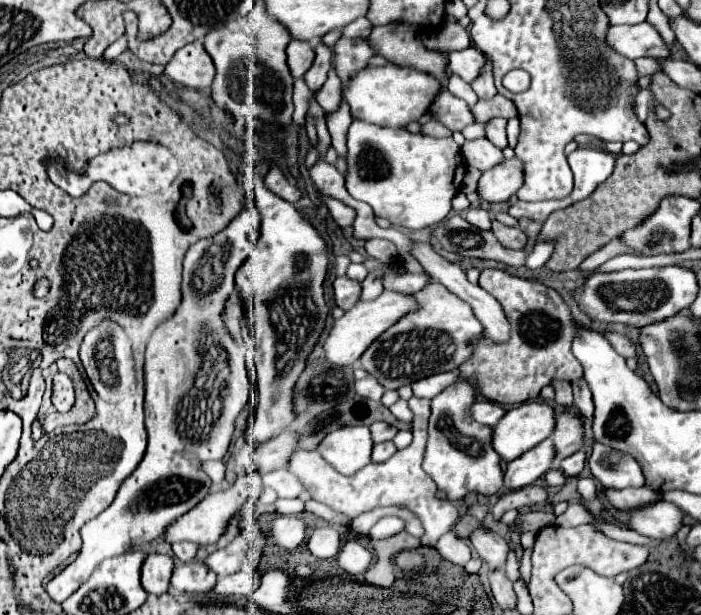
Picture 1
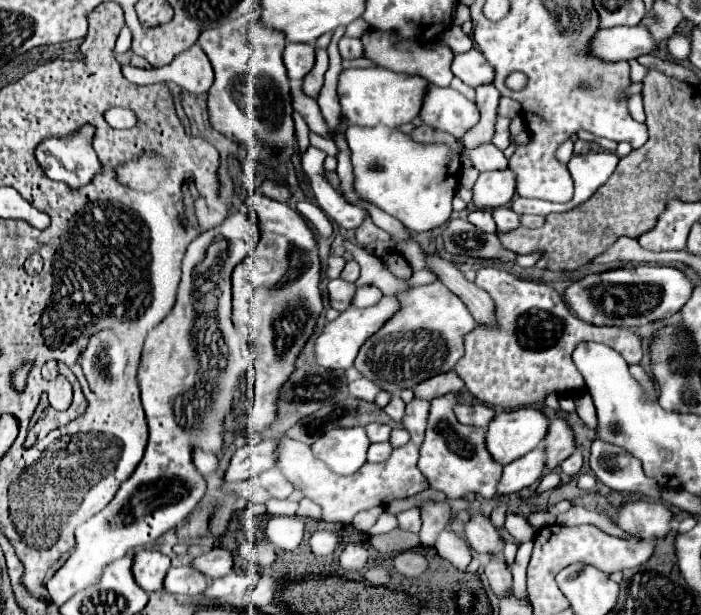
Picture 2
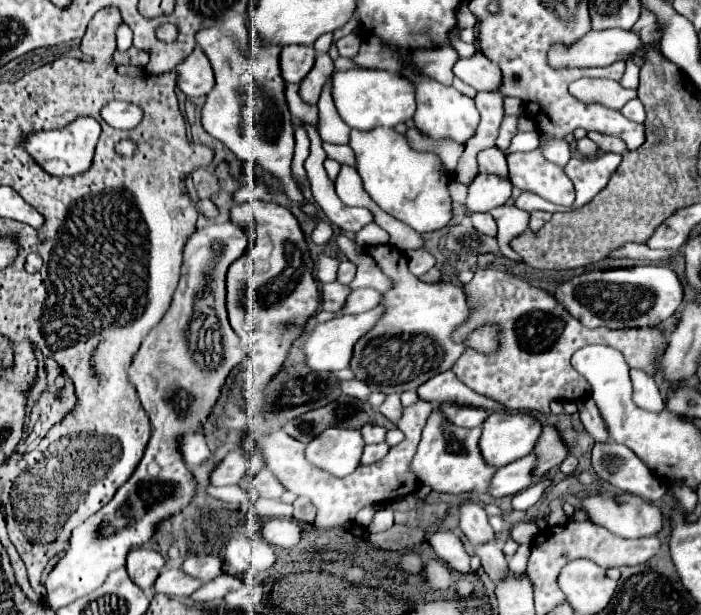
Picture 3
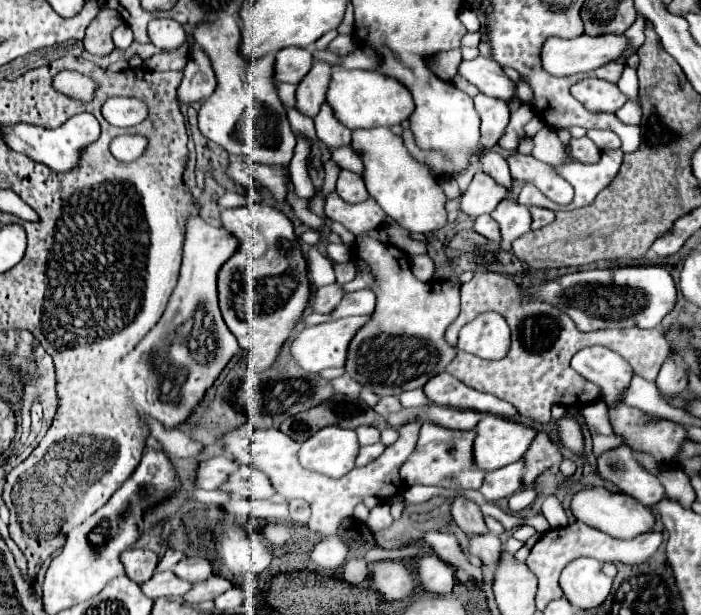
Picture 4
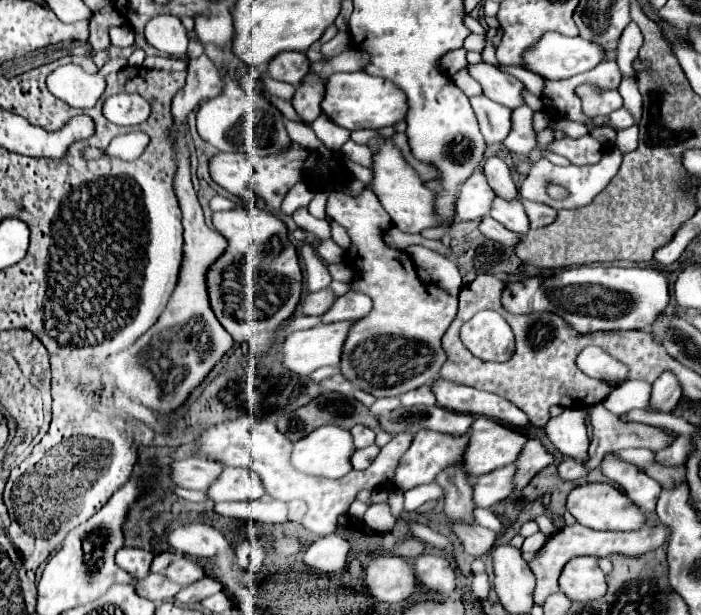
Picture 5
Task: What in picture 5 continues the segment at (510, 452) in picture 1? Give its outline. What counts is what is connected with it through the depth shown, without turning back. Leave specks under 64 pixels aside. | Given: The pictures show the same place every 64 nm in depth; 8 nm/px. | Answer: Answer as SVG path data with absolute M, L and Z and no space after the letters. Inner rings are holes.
M478 416L478 420L472 424L470 444L464 456L464 470L472 476L482 476L496 468L508 466L518 458L526 440L528 436L520 430Z

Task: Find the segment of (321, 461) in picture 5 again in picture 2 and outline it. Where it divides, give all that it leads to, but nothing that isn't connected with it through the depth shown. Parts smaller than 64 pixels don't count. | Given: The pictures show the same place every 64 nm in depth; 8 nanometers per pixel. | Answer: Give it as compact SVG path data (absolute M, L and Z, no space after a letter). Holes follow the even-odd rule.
M334 428L312 446L312 452L336 474L350 476L366 462L368 446L370 440L364 428Z

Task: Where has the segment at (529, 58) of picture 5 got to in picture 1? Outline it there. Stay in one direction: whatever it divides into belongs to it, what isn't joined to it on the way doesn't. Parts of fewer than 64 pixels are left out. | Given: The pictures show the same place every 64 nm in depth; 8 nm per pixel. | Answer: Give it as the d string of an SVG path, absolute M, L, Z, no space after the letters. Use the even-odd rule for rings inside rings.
M640 22L634 26L610 26L608 46L616 48L616 52L624 54L630 60L642 56L654 56L654 58L670 56L670 46L662 40L658 30L648 22Z

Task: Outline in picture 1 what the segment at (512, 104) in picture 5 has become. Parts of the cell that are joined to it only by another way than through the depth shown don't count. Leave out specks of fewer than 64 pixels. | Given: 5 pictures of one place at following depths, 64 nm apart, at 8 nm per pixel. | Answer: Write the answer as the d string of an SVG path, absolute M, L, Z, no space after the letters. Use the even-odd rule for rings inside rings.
M476 46L458 52L448 52L448 68L466 82L472 82L480 74L482 66L484 66L484 54Z

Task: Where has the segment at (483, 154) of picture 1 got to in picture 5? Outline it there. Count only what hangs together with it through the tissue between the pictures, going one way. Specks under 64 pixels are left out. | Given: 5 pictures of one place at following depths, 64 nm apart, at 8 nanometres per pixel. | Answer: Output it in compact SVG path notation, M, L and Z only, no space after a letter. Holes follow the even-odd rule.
M496 156L486 158L482 168L484 168L484 174L486 174L488 182L492 184L492 188L496 190L496 194L500 198L506 198L506 200L514 200L516 198L516 186L514 186L510 168L506 166L504 160L500 160Z

